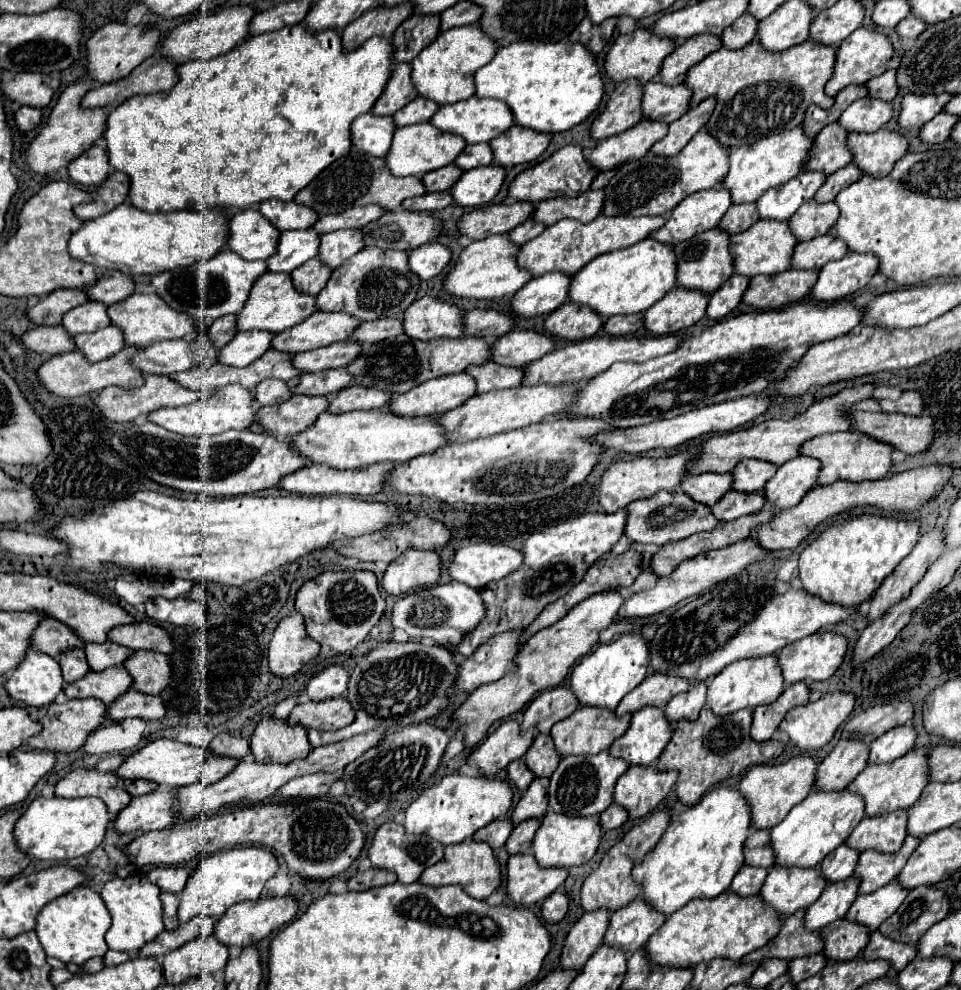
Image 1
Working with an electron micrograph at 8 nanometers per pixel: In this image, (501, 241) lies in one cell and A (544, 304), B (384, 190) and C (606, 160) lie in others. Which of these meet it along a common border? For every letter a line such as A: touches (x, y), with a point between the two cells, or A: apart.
A: touches (523, 286)
B: apart
C: apart

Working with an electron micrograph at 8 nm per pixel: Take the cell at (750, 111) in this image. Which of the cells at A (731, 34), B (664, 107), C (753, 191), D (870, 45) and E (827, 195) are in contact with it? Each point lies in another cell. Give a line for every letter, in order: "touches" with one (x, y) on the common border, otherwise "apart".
A: touches (740, 47)
B: touches (692, 92)
C: touches (766, 136)
D: touches (832, 75)
E: apart

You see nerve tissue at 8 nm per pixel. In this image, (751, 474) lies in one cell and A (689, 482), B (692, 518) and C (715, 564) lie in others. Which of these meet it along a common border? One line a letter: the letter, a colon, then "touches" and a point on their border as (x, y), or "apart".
A: touches (731, 480)
B: apart
C: apart

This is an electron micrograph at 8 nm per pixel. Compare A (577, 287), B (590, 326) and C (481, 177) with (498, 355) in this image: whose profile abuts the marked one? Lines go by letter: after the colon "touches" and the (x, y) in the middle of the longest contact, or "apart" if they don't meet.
A: apart
B: touches (549, 333)
C: apart

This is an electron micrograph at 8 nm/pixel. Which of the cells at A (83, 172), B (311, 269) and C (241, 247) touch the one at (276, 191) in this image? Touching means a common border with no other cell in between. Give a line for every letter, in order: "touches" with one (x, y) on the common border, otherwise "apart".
A: touches (108, 159)
B: apart
C: touches (239, 209)

